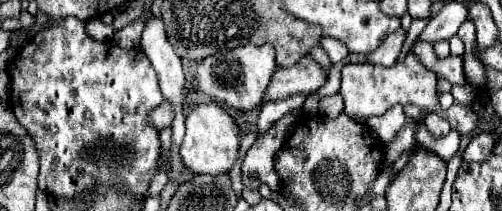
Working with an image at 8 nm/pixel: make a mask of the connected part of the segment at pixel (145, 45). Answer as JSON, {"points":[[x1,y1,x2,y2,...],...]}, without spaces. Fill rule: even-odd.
{"points":[[150,16,148,22,146,22,146,28,142,32,142,40,140,40,140,50,148,56,152,68,156,70,156,76,158,76,158,84,160,84,160,90,162,90,162,98,166,102,172,104,172,110,174,110,174,120,172,120,172,172,170,172,170,178,174,178,178,172,180,172,180,156,178,156,178,146,184,138,184,112,182,112,182,102,184,102,184,72,182,72,182,60,176,56,174,48,168,46,168,40,166,40,166,32,164,32,164,24,160,18,156,16]]}

